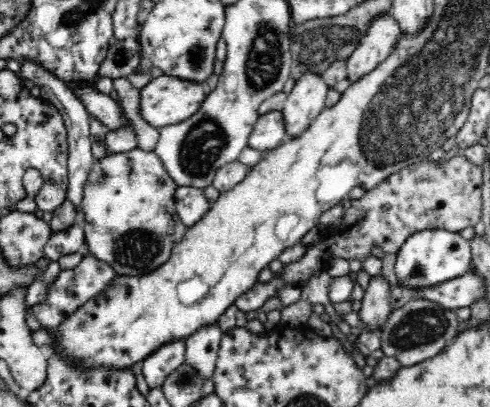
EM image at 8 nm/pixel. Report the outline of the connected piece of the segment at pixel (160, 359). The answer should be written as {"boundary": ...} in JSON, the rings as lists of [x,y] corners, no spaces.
{"boundary":[[[185,337],[169,341],[143,359],[142,374],[149,387],[161,387],[165,377],[183,362],[186,353]]]}

